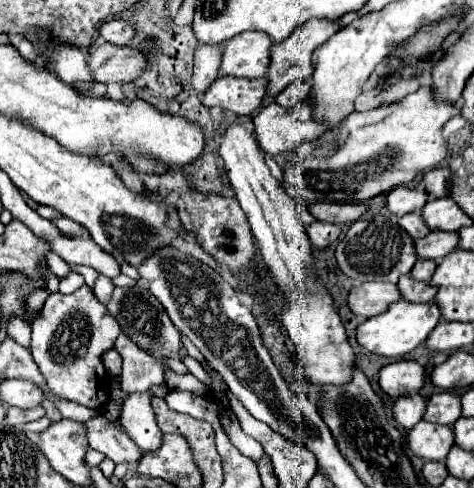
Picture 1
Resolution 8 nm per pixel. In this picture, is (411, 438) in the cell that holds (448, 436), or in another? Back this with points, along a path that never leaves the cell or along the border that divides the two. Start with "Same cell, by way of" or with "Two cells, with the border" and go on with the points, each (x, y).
Same cell, by way of (445, 444)

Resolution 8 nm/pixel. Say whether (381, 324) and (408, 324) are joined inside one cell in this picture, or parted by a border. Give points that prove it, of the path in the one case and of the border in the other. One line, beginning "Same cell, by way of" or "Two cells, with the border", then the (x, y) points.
Same cell, by way of (395, 324)

